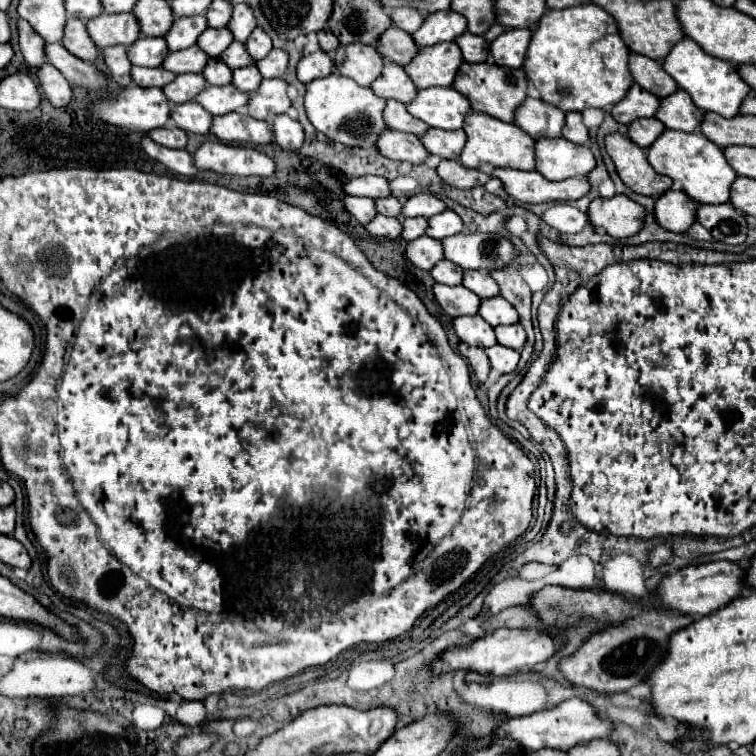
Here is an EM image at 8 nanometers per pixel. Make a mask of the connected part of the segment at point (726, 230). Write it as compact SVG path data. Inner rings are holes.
M731 202L725 204L713 204L713 206L699 206L697 208L697 222L703 224L715 240L721 240L725 244L737 246L743 244L749 232L749 224L745 220L745 214L737 208L731 208Z

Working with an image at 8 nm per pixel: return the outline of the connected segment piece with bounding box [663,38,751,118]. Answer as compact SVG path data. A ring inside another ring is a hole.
M683 38L679 44L675 44L669 56L663 60L663 68L667 74L673 76L681 90L691 94L695 106L705 112L721 114L725 118L737 116L739 104L743 104L747 92L751 92L751 88L747 88L747 82L739 76L735 64L727 64L727 60L715 60L715 56L707 56L707 52L703 52L699 44L695 44L695 40Z

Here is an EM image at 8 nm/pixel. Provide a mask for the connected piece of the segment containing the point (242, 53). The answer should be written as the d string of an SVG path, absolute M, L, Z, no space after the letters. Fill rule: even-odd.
M235 42L219 58L233 70L251 64L251 56L247 56L247 48L243 48L243 44L235 44Z

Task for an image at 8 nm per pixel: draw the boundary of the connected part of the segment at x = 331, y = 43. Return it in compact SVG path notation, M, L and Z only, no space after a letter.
M319 30L317 36L319 36L319 44L325 52L333 52L339 46L339 40L331 30Z

